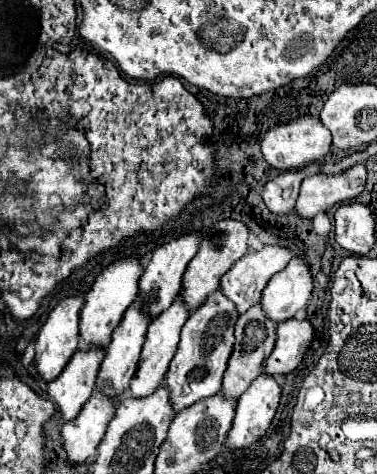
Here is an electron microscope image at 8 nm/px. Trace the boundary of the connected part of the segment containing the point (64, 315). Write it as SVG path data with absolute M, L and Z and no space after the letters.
M81 297L63 299L51 311L47 323L39 329L39 333L35 337L35 369L37 369L37 375L45 383L53 381L77 351L77 345L79 345L79 311L81 311L81 307L83 307Z

